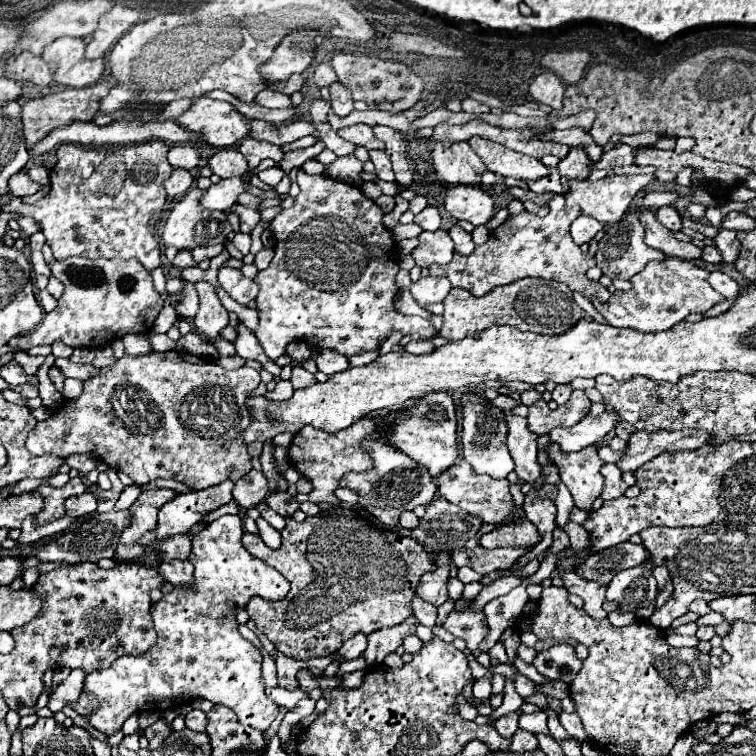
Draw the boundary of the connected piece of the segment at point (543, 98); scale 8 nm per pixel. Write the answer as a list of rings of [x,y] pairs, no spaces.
[[[541,72],[529,86],[529,94],[537,104],[547,104],[553,110],[563,108],[565,84],[553,72]]]

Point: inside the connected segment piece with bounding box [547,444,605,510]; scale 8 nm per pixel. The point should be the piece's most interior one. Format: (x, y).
(579, 471)

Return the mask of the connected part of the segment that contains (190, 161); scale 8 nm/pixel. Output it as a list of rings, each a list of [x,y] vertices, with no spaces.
[[[177,144],[169,150],[169,164],[173,168],[183,168],[183,170],[193,170],[199,165],[199,155],[193,146],[189,144]]]

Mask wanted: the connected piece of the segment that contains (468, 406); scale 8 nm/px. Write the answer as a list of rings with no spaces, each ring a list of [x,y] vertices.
[[[465,392],[461,396],[461,408],[463,408],[463,432],[461,432],[463,458],[473,466],[477,474],[489,474],[491,478],[507,478],[507,474],[515,470],[515,464],[507,450],[505,410],[497,408],[487,398],[475,392]]]

